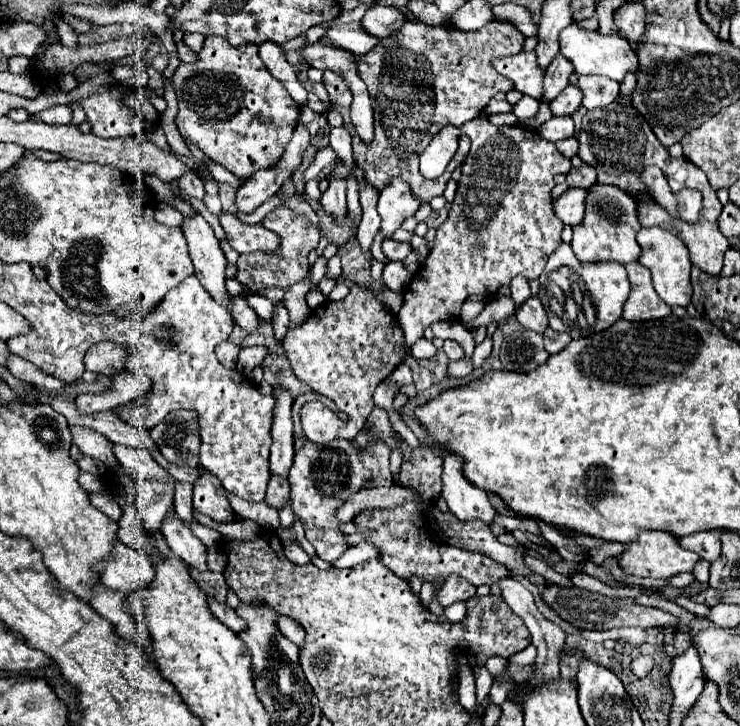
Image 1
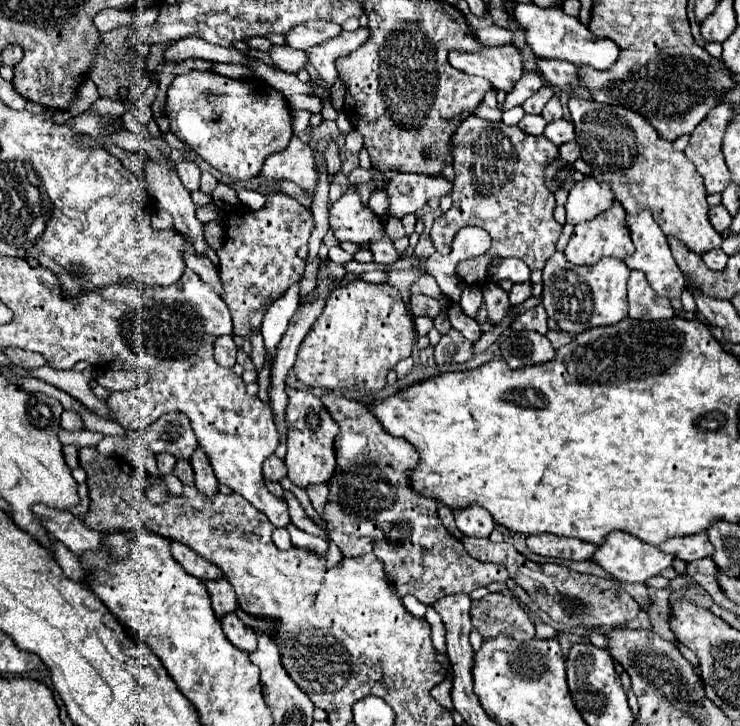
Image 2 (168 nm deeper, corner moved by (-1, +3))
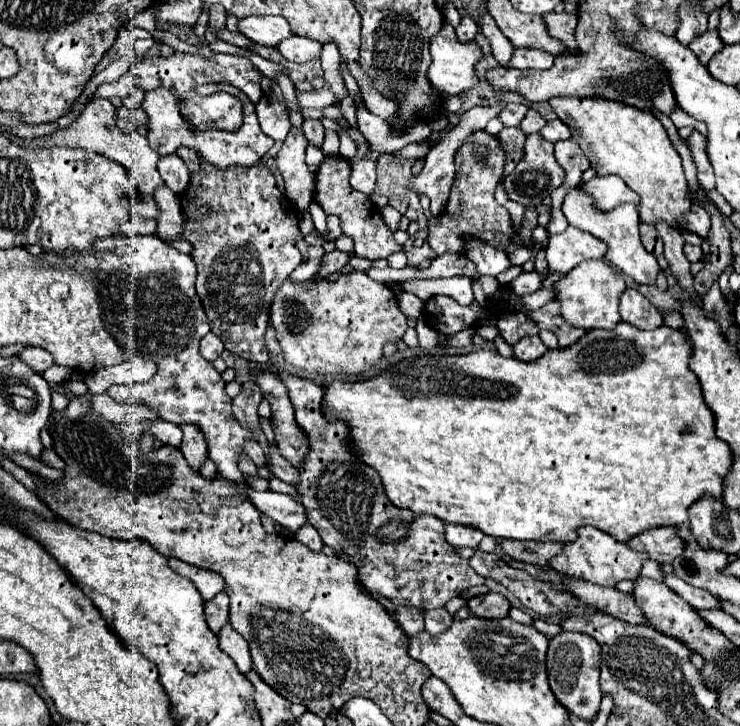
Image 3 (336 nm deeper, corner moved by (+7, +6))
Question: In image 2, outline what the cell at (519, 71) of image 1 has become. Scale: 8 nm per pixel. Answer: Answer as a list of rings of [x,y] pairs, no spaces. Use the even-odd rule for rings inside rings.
[[[513,44],[487,48],[483,52],[451,52],[451,64],[467,74],[487,78],[495,90],[511,92],[523,74],[521,50]]]

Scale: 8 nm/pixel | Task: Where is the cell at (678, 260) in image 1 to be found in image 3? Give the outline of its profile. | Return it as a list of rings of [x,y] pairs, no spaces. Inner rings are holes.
[[[575,187],[575,189],[567,191],[567,195],[563,199],[563,205],[561,205],[561,211],[563,211],[569,225],[579,227],[579,229],[591,233],[593,237],[601,239],[603,243],[607,243],[605,259],[613,267],[617,267],[625,275],[633,277],[637,283],[655,283],[657,273],[661,271],[661,267],[659,267],[655,255],[647,253],[645,247],[641,245],[641,239],[639,239],[639,223],[641,221],[639,221],[639,213],[637,213],[635,205],[619,205],[611,211],[601,213],[601,209],[595,205],[593,197],[587,195],[585,191],[581,191],[579,187]]]

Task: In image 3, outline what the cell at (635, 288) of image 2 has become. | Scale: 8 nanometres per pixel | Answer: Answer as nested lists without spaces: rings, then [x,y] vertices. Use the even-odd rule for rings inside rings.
[[[627,289],[621,295],[619,313],[625,323],[635,325],[637,329],[657,329],[659,325],[663,325],[661,311],[651,305],[651,301],[643,297],[637,289]]]

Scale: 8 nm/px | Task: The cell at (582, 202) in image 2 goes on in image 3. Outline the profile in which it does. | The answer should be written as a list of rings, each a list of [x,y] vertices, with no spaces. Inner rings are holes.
[[[615,175],[595,177],[589,183],[581,183],[581,189],[589,193],[603,211],[609,211],[621,203],[635,203],[639,207],[639,197],[623,183],[623,179]]]

